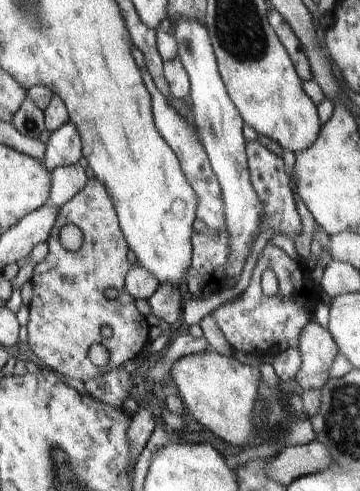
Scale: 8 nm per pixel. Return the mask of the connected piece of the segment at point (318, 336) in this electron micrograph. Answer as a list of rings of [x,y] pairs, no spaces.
[[[316,320],[309,321],[301,331],[298,341],[301,367],[295,376],[301,389],[321,391],[329,381],[329,371],[338,351],[332,335]]]

